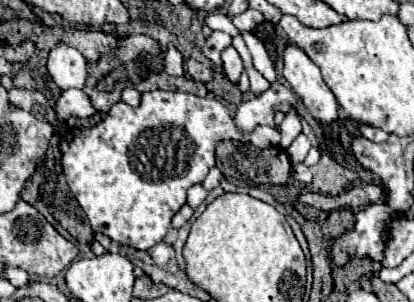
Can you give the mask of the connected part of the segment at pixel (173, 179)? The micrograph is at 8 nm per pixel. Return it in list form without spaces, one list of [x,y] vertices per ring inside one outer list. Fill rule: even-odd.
[[[154,89],[142,93],[138,107],[118,101],[98,125],[90,129],[68,129],[60,141],[62,171],[94,231],[134,249],[150,249],[164,239],[168,229],[172,229],[172,217],[182,205],[186,205],[188,187],[202,183],[214,167],[214,145],[222,139],[236,139],[256,147],[272,147],[280,143],[280,133],[274,127],[258,125],[252,133],[244,135],[244,131],[236,127],[226,105],[216,101],[212,95],[198,97],[182,91]]]

